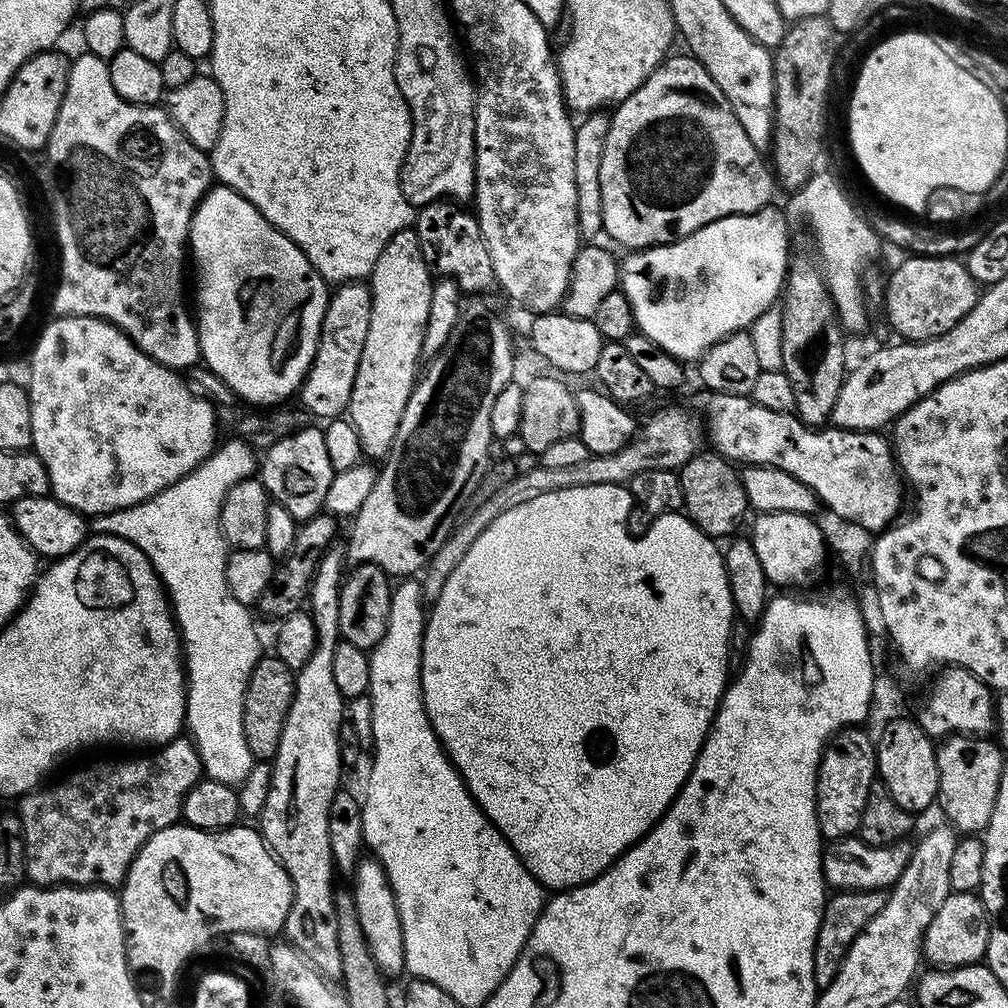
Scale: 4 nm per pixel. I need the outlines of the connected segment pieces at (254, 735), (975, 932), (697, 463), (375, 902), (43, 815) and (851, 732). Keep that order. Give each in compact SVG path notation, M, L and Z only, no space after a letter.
M274 654L261 655L248 679L248 689L244 695L244 733L253 757L257 761L271 761L278 750L278 742L282 742L282 730L286 726L286 718L290 714L290 706L296 693L296 672L286 662L282 662Z
M952 892L946 895L942 910L938 910L924 935L923 959L940 970L981 963L988 955L991 933L992 921L979 895L976 892Z
M701 454L696 456L679 471L684 512L688 519L701 528L707 536L713 538L728 536L727 538L732 538L739 533L736 531L739 530L744 515L749 515L750 512L746 490L743 488L741 473L723 456L711 455Z
M364 858L357 864L351 880L350 891L354 898L354 906L358 910L358 922L362 925L362 934L366 934L366 946L370 946L374 962L378 962L378 970L385 978L400 975L403 977L406 972L406 946L402 938L402 918L398 914L398 902L394 898L394 890L390 886L386 870L380 865L379 860Z
M188 734L177 736L175 740L157 747L153 752L156 752L153 756L132 756L129 760L112 760L109 764L92 764L89 768L80 768L77 772L70 773L65 780L58 781L57 784L49 783L47 786L41 786L36 791L27 792L24 796L19 797L18 811L26 842L26 877L35 887L55 888L61 884L71 884L77 888L99 886L115 889L117 886L123 885L130 866L136 855L142 850L142 846L146 846L146 842L150 842L150 838L154 838L154 834L158 834L158 830L166 830L181 819L184 799L189 790L201 780L204 774L201 756L192 742L191 735Z
M863 727L845 728L824 749L824 757L820 759L820 778L816 783L816 817L820 827L820 835L825 841L835 842L855 837L860 830L862 816L866 810L866 802L872 793L872 785L877 783L876 744L864 733Z

